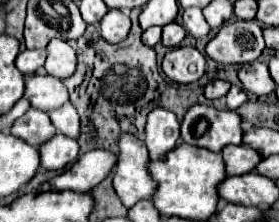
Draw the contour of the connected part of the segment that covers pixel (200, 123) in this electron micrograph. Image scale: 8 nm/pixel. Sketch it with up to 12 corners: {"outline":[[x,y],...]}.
{"outline":[[193,105],[185,143],[221,153],[243,141],[241,115]]}

